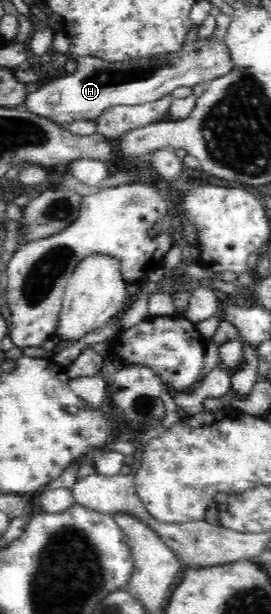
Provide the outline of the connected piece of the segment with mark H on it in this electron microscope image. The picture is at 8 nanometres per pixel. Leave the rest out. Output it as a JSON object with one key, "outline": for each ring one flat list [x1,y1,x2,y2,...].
{"outline":[[217,31,204,40,185,41,178,51,163,53,156,57,141,57,122,60,121,62,111,62,97,57,84,56,78,57,77,60,78,65,72,74,62,73,55,79,41,83,35,92,29,91,27,98,25,98,25,108,29,109,29,112,52,120,59,125,83,119,96,122,97,118,103,114,103,110,107,110,111,106,119,104,133,106,135,104,153,102,163,98,165,94,171,94,177,88,183,88,183,86,193,88,195,84,201,84,201,82,205,84,213,82,215,78,225,76,225,74,229,74,235,68,235,61,231,57,229,47,223,41,223,34]]}

